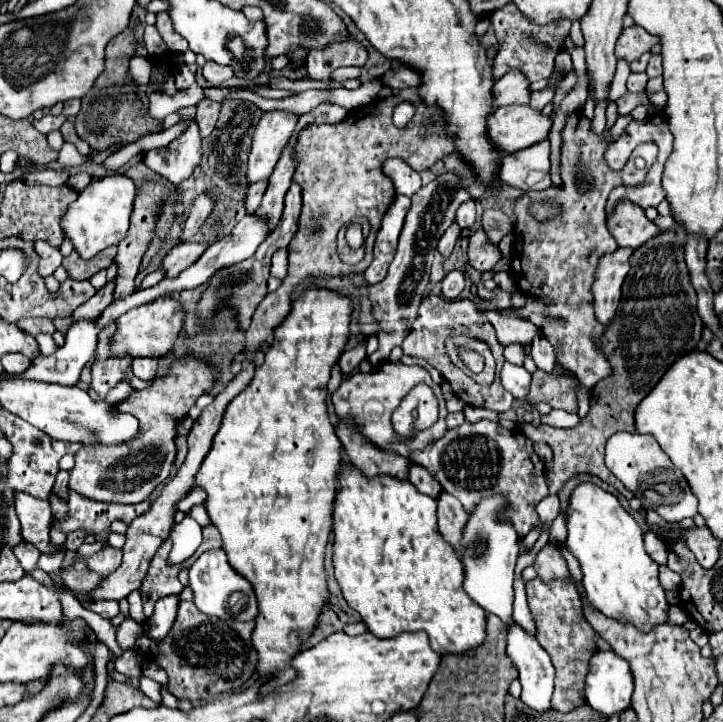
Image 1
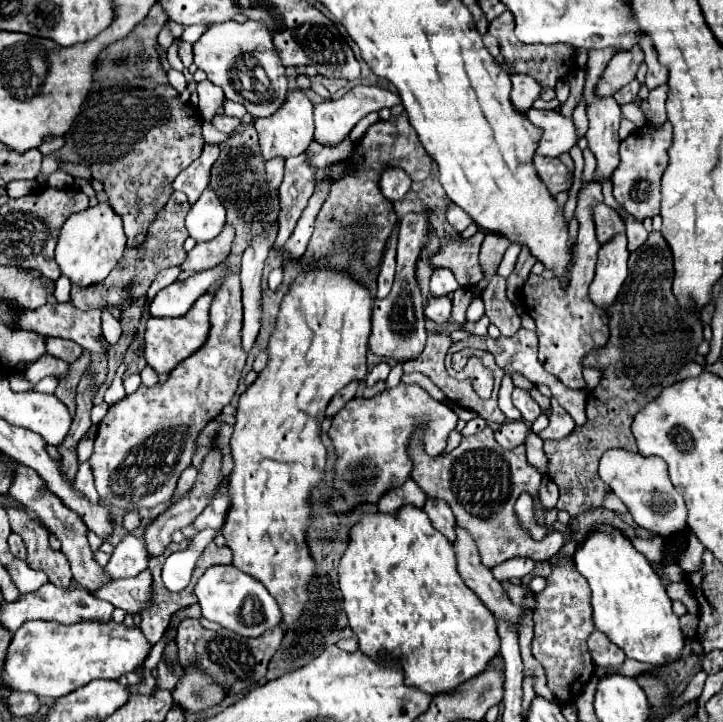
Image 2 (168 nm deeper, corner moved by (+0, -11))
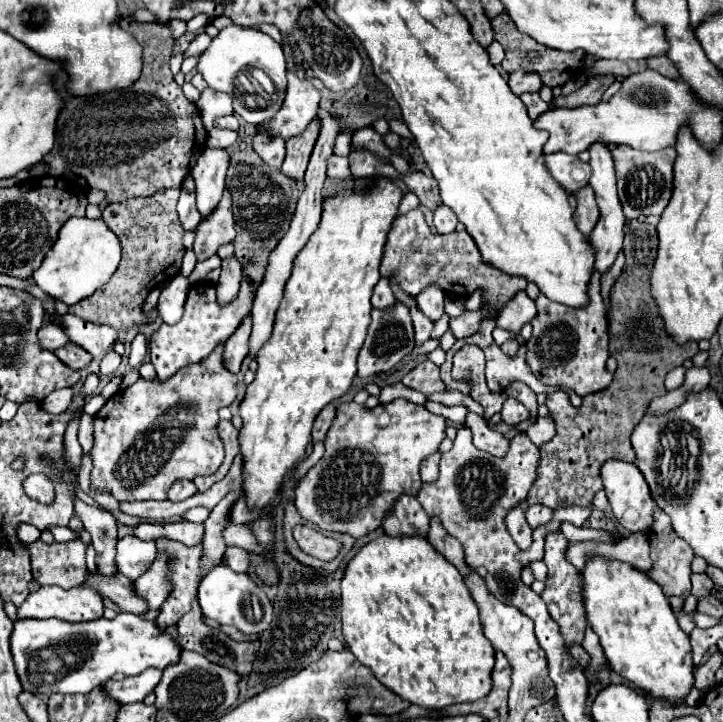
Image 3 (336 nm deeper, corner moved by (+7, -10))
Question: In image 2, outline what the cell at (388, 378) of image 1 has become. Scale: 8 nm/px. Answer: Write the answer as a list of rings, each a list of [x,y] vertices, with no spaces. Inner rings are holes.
[[[399,382],[395,388],[387,388],[373,398],[353,398],[335,416],[329,428],[337,452],[335,464],[335,492],[331,496],[333,512],[349,512],[361,502],[379,500],[379,496],[391,488],[397,488],[411,474],[411,460],[407,456],[407,440],[415,422],[427,422],[429,428],[423,436],[425,452],[429,456],[443,454],[447,436],[457,424],[457,414],[443,402],[433,400],[419,384]]]

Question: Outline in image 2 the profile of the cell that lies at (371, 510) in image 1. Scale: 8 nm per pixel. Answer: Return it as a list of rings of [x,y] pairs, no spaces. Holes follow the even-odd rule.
[[[407,504],[395,514],[363,514],[349,530],[349,544],[339,562],[339,588],[343,592],[343,610],[359,640],[359,648],[367,656],[387,652],[387,656],[403,660],[405,682],[431,696],[449,692],[477,676],[485,670],[491,656],[499,652],[495,616],[479,596],[463,584],[455,568],[451,542],[433,528],[423,508]]]

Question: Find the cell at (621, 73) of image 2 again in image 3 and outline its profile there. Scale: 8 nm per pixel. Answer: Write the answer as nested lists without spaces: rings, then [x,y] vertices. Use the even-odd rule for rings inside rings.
[[[612,75],[606,77],[590,77],[588,83],[580,89],[576,89],[574,93],[566,95],[566,97],[554,97],[552,99],[552,107],[580,107],[580,105],[596,105],[602,99],[602,93],[608,89],[608,85],[614,83]]]

